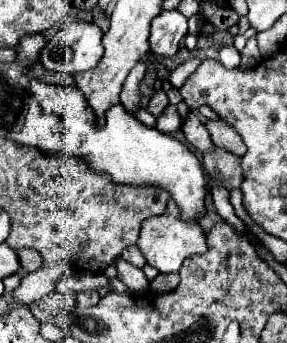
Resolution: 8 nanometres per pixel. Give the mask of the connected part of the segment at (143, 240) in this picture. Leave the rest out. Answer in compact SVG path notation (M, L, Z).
M167 203L167 209L163 215L157 217L149 217L143 221L141 225L141 233L139 233L139 241L137 247L141 249L143 257L147 259L147 263L155 269L159 269L161 273L179 273L181 263L195 255L195 253L205 253L207 251L207 237L203 233L203 229L199 225L187 225L181 223L179 219L179 211L175 203Z

